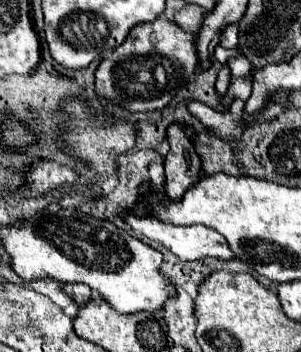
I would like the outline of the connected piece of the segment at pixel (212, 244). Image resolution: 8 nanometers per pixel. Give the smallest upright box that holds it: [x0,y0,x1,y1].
[122,212,234,262]

